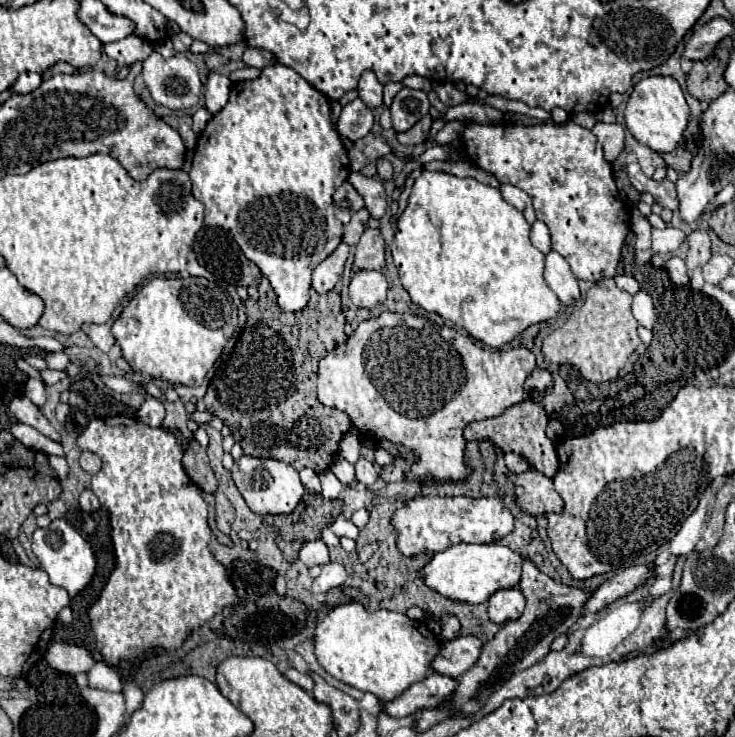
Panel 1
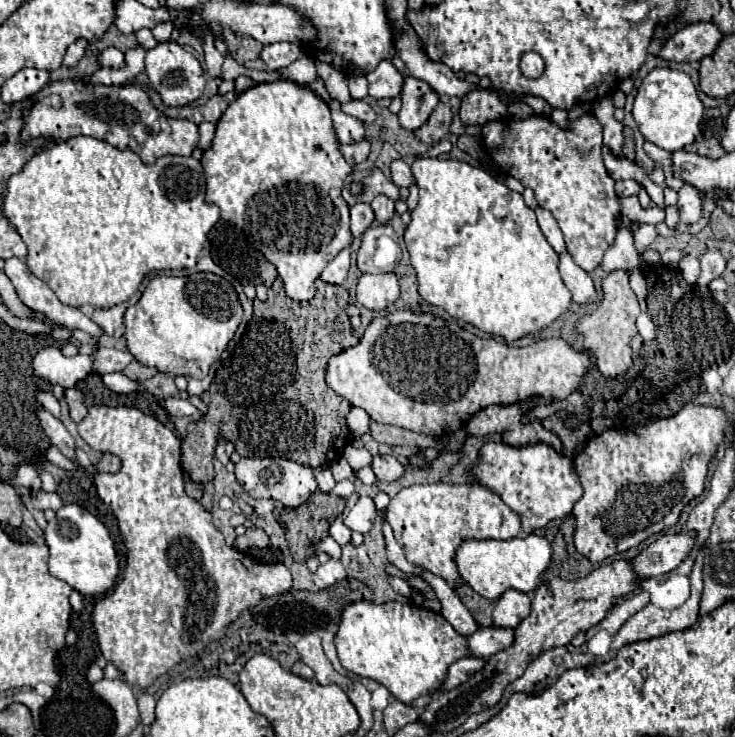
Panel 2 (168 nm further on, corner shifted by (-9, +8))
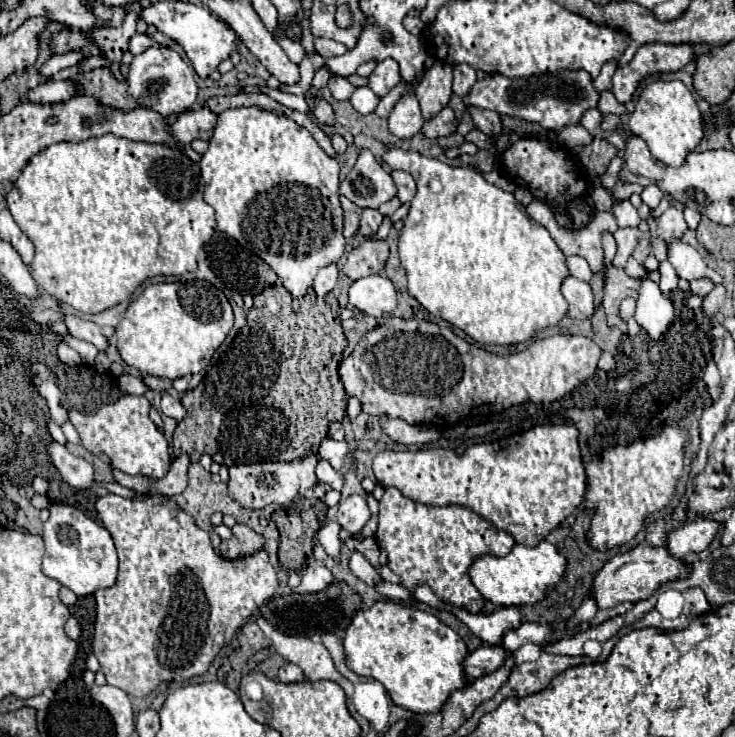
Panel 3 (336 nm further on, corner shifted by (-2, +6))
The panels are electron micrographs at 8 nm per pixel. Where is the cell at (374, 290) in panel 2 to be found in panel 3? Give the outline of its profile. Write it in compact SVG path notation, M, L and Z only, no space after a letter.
M384 274L360 278L350 286L350 304L368 316L382 318L384 314L392 314L396 302L398 292Z

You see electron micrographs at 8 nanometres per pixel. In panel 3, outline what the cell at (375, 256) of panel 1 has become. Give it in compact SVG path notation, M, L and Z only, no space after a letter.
M368 238L364 244L360 244L358 248L354 248L348 254L348 260L346 260L342 272L350 280L358 280L358 278L364 278L370 274L378 274L384 268L389 253L389 245L386 240Z

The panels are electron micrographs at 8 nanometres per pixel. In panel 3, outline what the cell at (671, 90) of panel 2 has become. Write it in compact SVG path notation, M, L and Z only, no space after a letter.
M680 80L648 84L640 94L640 100L628 120L628 126L632 128L632 132L646 140L652 156L668 166L682 166L686 162L686 156L700 144L704 136L702 114L698 110L698 104L692 92Z

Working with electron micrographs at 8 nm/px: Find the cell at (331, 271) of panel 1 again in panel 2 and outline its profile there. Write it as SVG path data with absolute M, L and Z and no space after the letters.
M349 248L341 250L323 270L321 274L321 280L323 282L329 282L329 284L343 284L345 278L347 278L347 272L349 272Z

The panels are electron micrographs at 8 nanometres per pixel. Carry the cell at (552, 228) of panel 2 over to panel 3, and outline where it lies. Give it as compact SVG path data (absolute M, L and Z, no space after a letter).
M580 256L568 258L566 264L568 264L570 274L572 274L574 278L584 280L584 282L590 282L590 280L592 280L592 270L590 270L590 266L588 266L588 262L586 262L584 258L580 258Z

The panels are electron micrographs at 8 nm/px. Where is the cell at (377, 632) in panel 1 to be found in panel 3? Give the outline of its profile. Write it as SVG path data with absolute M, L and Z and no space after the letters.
M380 600L372 608L358 610L354 614L352 624L348 626L344 636L344 650L346 650L346 664L352 672L382 682L392 702L410 712L418 714L440 712L454 690L468 686L468 678L464 674L464 658L468 656L468 648L464 640L452 628L442 624L434 614L400 606L390 600Z

